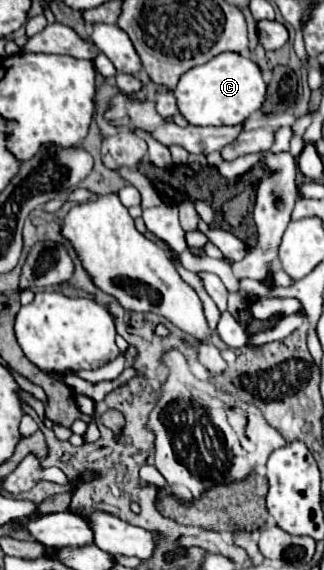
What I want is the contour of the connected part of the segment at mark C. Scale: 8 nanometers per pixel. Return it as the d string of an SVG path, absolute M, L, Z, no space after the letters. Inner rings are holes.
M222 53L204 65L192 67L178 81L174 95L178 99L178 109L192 125L234 125L246 121L254 111L258 111L266 97L266 83L262 79L260 67L240 53Z

